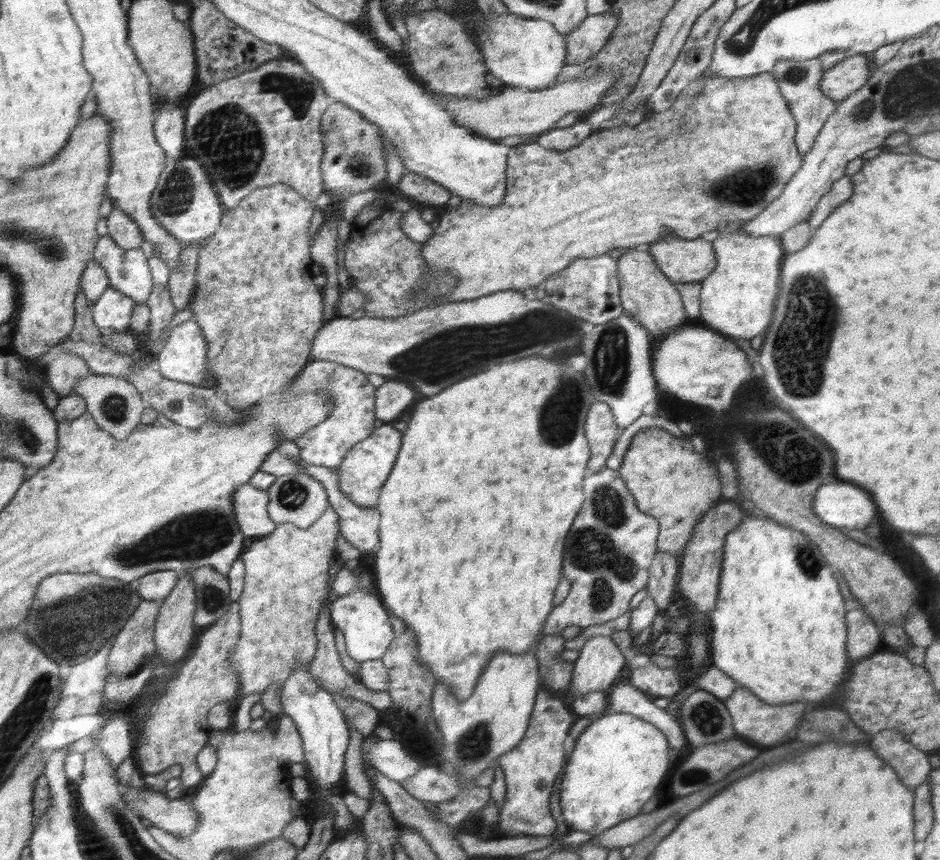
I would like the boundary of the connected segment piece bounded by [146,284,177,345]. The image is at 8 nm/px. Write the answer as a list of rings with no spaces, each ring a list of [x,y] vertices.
[[[168,284],[167,285],[153,285],[151,290],[151,295],[148,297],[147,305],[150,307],[150,320],[149,320],[149,328],[148,332],[150,333],[150,341],[148,345],[151,344],[152,340],[157,338],[160,334],[162,334],[164,328],[170,324],[172,317],[177,312],[177,308],[173,303],[171,292],[169,291]]]

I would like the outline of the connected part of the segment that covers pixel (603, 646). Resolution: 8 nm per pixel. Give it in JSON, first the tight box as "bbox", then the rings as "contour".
{"bbox":[569,636,625,700],"contour":[[[609,636],[590,637],[575,660],[569,700],[591,692],[608,692],[625,666],[624,653]]]}

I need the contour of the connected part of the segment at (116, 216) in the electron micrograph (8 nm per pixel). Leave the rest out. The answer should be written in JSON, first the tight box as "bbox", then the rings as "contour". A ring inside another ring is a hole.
{"bbox":[107,207,143,248],"contour":[[[113,207],[107,217],[107,235],[115,240],[120,248],[138,248],[142,244],[143,234],[132,217],[118,207]]]}

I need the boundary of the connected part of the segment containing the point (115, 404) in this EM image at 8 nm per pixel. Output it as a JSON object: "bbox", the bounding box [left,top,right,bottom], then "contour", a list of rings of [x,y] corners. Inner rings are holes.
{"bbox":[72,371,146,440],"contour":[[[89,371],[88,376],[77,380],[77,385],[72,393],[85,398],[87,413],[94,417],[100,428],[106,429],[116,440],[126,439],[142,423],[146,403],[142,399],[139,389],[122,376]]]}

